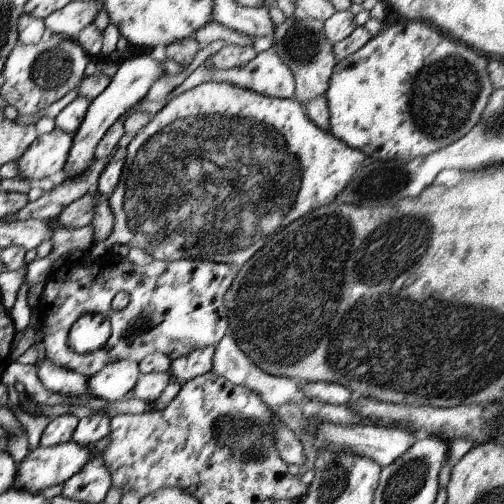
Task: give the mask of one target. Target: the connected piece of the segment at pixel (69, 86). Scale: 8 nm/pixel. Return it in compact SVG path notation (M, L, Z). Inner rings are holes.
M47 34L44 40L37 44L26 45L21 41L16 44L14 51L3 69L4 84L1 97L8 105L14 106L19 115L37 114L48 108L52 102L57 102L74 90L84 77L84 70L88 64L88 54L82 50L83 46L70 37L60 34Z

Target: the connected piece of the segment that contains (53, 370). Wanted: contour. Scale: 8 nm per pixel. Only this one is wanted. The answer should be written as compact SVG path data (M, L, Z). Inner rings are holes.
M44 359L37 367L37 376L42 385L51 392L61 393L68 397L78 397L90 395L87 392L87 378L82 374L73 372L58 364Z

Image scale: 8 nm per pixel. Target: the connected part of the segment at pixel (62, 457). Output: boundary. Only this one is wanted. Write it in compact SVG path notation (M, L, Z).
M75 441L52 447L38 447L29 452L26 459L18 465L13 487L26 489L30 493L65 484L90 462L88 446Z

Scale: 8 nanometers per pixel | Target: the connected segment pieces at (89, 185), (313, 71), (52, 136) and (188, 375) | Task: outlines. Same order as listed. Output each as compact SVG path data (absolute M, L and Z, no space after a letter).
M118 144L115 150L104 159L94 159L93 162L85 169L81 174L74 177L67 177L62 184L54 186L52 190L46 192L43 196L40 196L35 202L28 202L24 208L21 209L16 215L9 217L8 220L22 220L27 219L43 219L44 221L48 219L56 219L63 210L64 207L69 206L72 202L75 202L78 198L84 196L84 194L96 193L97 183L101 173L105 170L107 163L111 160L114 153L117 152L117 148L120 147Z
M296 14L292 18L286 17L282 24L278 24L273 32L273 50L282 56L282 60L291 68L295 78L294 99L302 106L315 97L323 96L330 87L331 76L334 74L335 60L334 46L325 38L323 22L303 14Z
M56 127L49 134L42 134L18 160L19 177L26 178L33 184L36 184L41 178L49 177L52 174L56 174L56 172L60 172L65 168L69 160L74 143L74 134L65 132L59 127Z
M211 345L175 359L168 371L171 379L184 385L198 376L211 372L214 352L215 346Z

